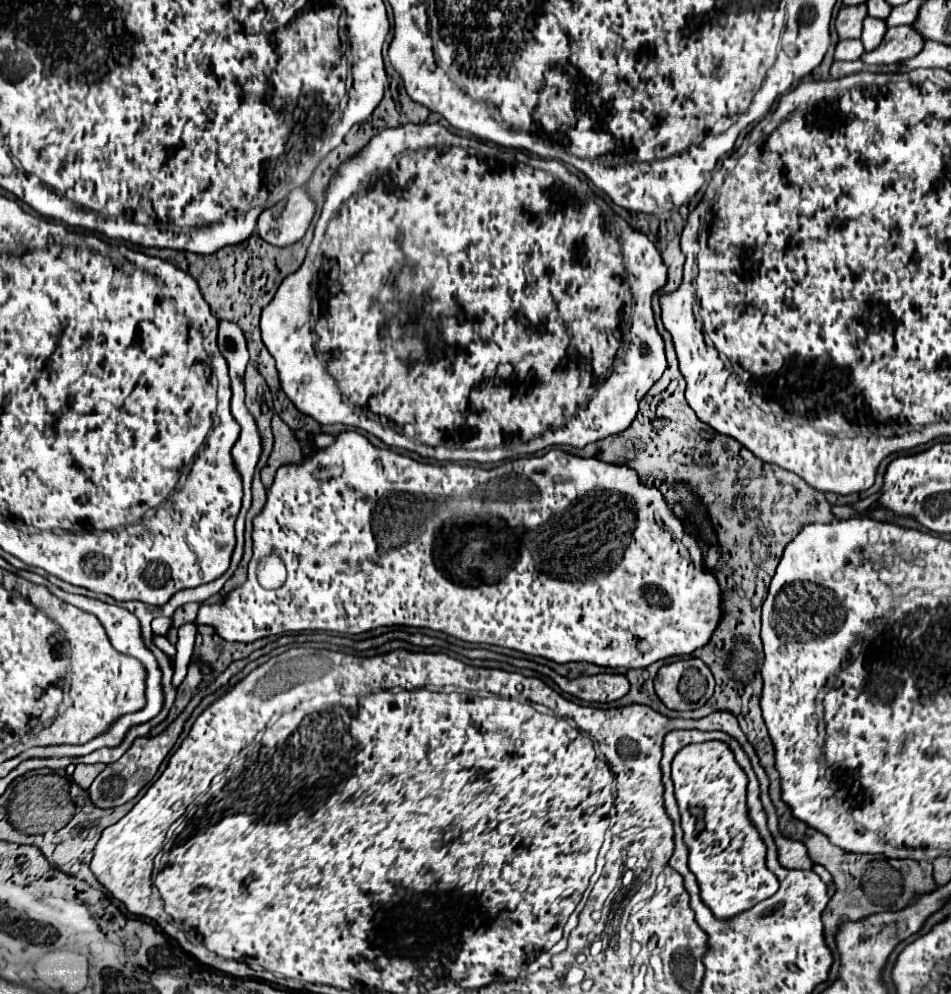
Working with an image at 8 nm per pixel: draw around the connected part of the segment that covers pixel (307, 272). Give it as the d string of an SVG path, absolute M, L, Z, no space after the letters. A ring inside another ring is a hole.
M406 124L406 126L382 130L358 154L342 162L340 170L332 176L324 192L322 214L316 222L312 244L308 248L302 268L286 276L272 302L262 308L262 318L260 318L262 342L276 360L276 370L284 394L292 400L292 404L302 414L308 414L318 424L356 426L380 438L386 446L416 452L422 458L434 458L440 462L460 462L460 460L480 462L480 464L500 462L500 460L516 458L520 454L534 454L548 446L584 448L586 444L604 440L606 436L620 434L634 422L640 400L666 370L664 342L656 330L654 312L652 312L652 294L656 294L668 282L668 268L662 262L660 252L646 238L646 234L632 230L620 216L618 216L618 226L622 226L622 234L618 238L614 216L610 214L608 208L605 210L608 214L604 214L604 210L592 198L594 194L592 188L588 186L586 190L586 182L570 174L564 164L556 160L546 162L540 158L530 158L524 152L504 150L488 144L486 144L486 152L466 150L462 146L484 148L480 142L466 136L456 136L440 124ZM352 176L370 176L370 178L366 178L366 182L362 182L362 186L358 186L358 190L354 190L352 194L352 186L354 186L352 182L358 182ZM328 190L332 190L334 196L342 194L340 190L344 190L346 194L350 194L350 198L346 198L346 202L342 202L344 198L340 196L328 198L326 196ZM319 249L322 252L322 260L316 276L318 282L322 284L322 290L326 292L322 298L322 316L320 320L314 322L312 328L310 282L312 282L314 266L310 264L310 258L315 258Z

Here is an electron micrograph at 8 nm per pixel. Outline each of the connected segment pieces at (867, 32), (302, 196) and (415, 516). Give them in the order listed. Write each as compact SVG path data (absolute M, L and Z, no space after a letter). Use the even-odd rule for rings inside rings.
M866 18L864 22L864 30L862 30L862 42L864 42L864 48L866 52L874 50L880 46L884 34L886 34L888 26L886 26L886 20L880 20L880 18Z
M296 188L286 200L260 214L258 236L272 246L290 246L304 236L312 216L314 202L304 192L304 188Z
M340 432L334 440L334 444L330 444L328 448L324 450L316 450L308 460L300 462L300 464L286 464L282 468L278 468L276 476L274 476L274 482L272 486L268 488L268 498L266 498L266 504L264 504L264 510L254 518L254 530L252 530L252 542L254 542L254 556L250 560L250 566L248 566L248 578L244 584L236 586L226 598L222 604L202 604L200 606L200 612L198 612L198 618L196 618L196 624L208 624L214 628L214 632L226 640L226 642L256 642L260 638L266 638L266 636L282 636L282 634L290 634L290 632L312 632L312 630L318 630L318 632L338 632L338 634L364 634L364 632L370 632L370 630L376 630L376 628L390 628L390 626L412 626L412 628L430 628L430 630L436 630L436 632L444 632L448 636L454 636L458 640L464 640L464 642L470 642L470 644L488 644L488 646L500 646L500 648L510 648L510 650L518 650L522 654L528 654L528 656L542 656L546 660L552 660L552 662L558 662L558 664L568 664L568 662L590 662L590 664L596 664L596 666L604 666L604 668L648 668L650 664L658 662L658 660L666 660L666 658L672 658L672 656L690 656L694 650L706 646L712 638L712 632L718 628L720 620L722 620L722 588L716 580L716 576L708 570L704 570L704 560L702 560L702 548L698 544L698 540L684 530L684 522L672 512L672 508L668 506L668 502L664 500L662 492L654 486L646 486L644 482L640 482L636 470L628 468L628 466L622 466L622 464L608 464L608 462L602 462L602 460L596 460L596 458L578 458L574 454L568 454L564 450L550 450L548 454L544 456L532 456L532 458L520 458L520 460L512 460L512 462L506 462L498 468L492 468L492 470L482 470L482 468L476 468L476 466L460 466L460 464L424 464L424 462L416 462L404 454L398 454L390 448L374 448L362 434L358 432ZM268 554L278 554L286 568L288 568L288 580L282 588L278 590L266 590L258 584L256 580L256 566L258 562L268 556Z

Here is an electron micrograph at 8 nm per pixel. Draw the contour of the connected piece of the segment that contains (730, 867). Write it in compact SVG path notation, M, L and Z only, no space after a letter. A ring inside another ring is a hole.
M704 742L682 748L672 762L672 782L676 788L676 800L682 816L684 842L690 848L688 866L694 872L702 902L712 910L716 918L732 918L744 910L750 910L758 902L770 898L778 890L776 876L766 868L766 846L752 826L746 814L746 774L734 760L732 750L724 742Z

